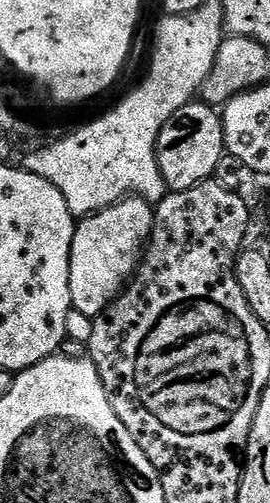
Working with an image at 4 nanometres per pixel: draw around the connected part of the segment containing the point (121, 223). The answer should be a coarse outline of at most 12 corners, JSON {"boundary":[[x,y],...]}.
{"boundary":[[155,207],[88,215],[71,246],[71,302],[103,314],[131,282]]}

